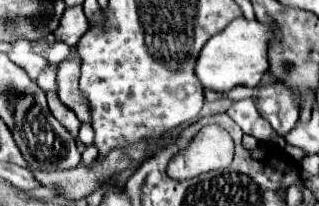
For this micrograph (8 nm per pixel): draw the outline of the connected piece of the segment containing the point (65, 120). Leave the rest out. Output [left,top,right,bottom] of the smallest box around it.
[48,96,82,140]

